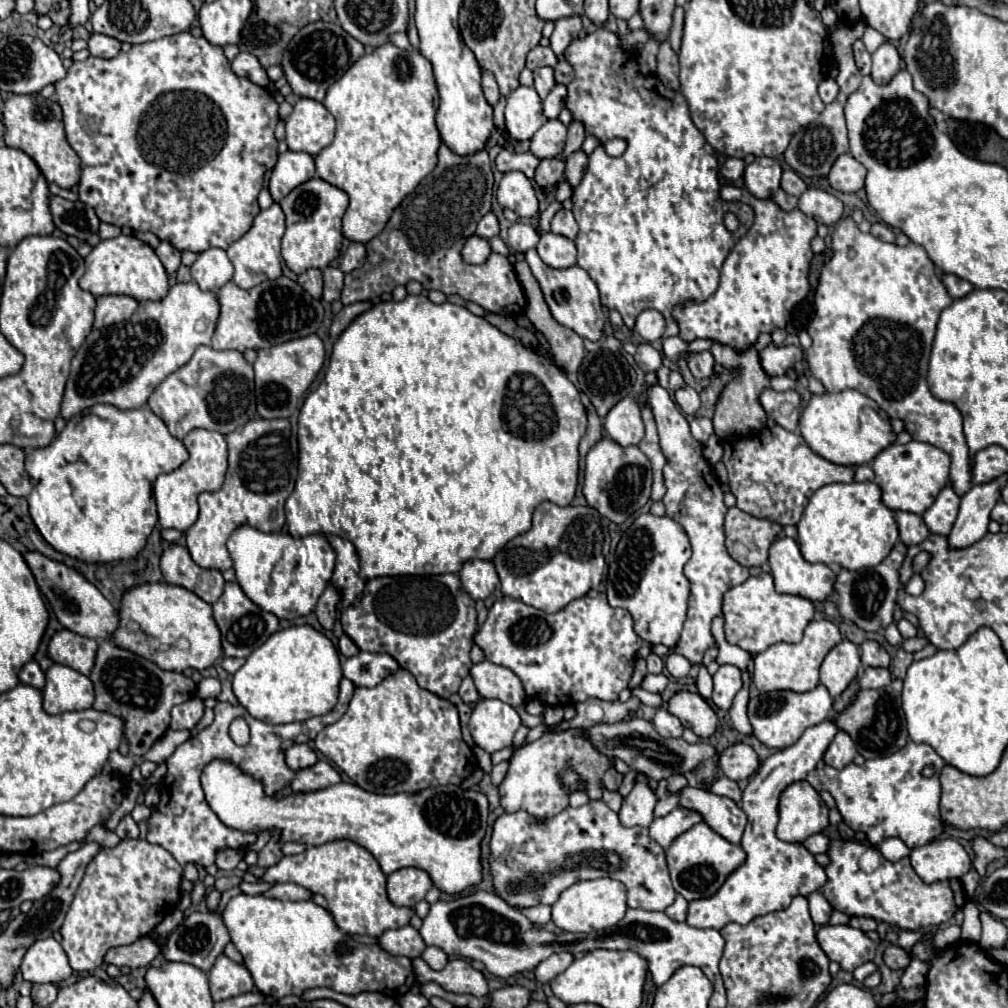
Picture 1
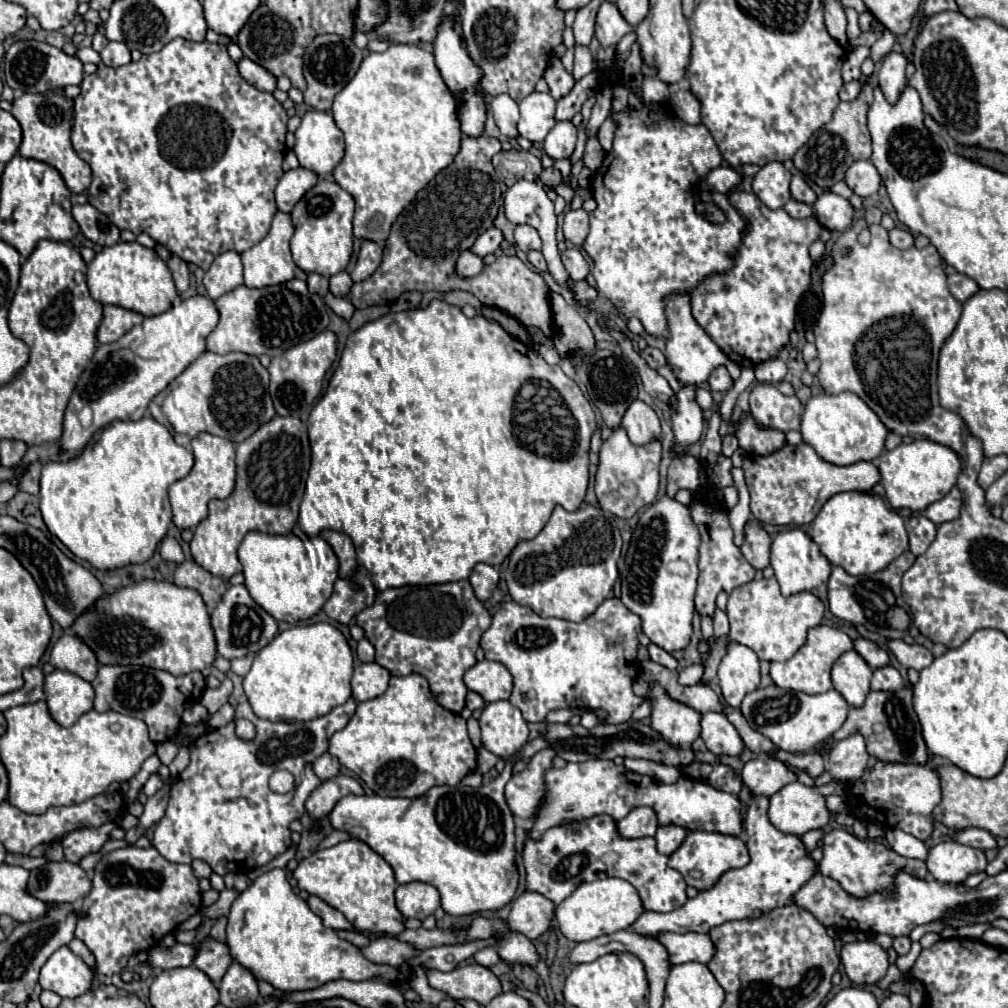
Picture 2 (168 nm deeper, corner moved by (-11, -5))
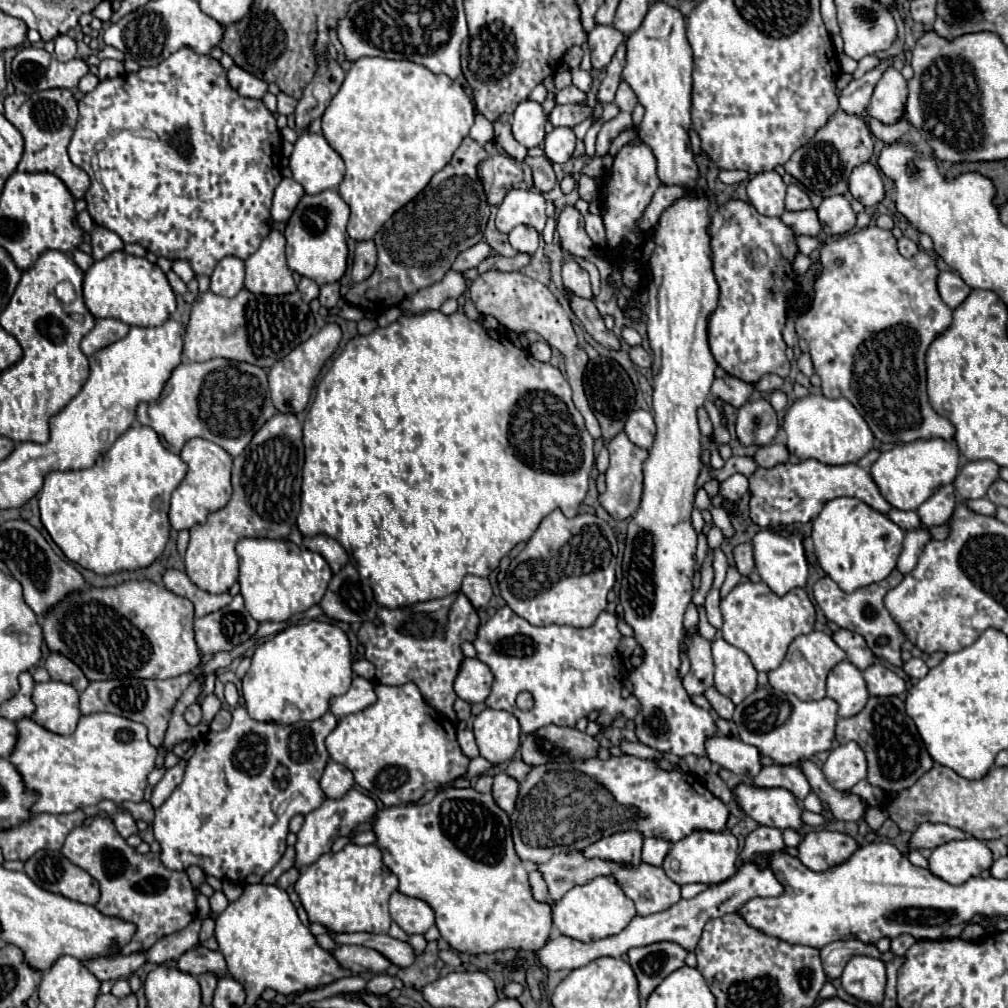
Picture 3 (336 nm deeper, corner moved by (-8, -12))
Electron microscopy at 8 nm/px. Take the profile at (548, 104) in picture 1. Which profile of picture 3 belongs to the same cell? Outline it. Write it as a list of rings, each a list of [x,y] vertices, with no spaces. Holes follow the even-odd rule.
[[[579,102],[579,104],[565,104],[565,106],[555,106],[553,112],[549,114],[549,120],[553,126],[567,126],[573,128],[579,122],[583,122],[593,110],[587,106],[587,102]]]

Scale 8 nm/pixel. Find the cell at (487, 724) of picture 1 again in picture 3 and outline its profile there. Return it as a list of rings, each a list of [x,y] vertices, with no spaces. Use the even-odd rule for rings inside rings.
[[[485,708],[475,716],[473,734],[485,760],[501,764],[513,758],[519,748],[519,722],[505,710]]]

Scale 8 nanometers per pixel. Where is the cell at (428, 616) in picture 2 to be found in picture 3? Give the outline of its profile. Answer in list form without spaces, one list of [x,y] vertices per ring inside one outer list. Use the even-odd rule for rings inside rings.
[[[455,592],[445,598],[417,602],[395,610],[381,608],[373,620],[361,624],[357,638],[365,646],[365,658],[369,658],[377,668],[375,680],[379,680],[379,684],[401,686],[405,682],[415,682],[429,706],[457,722],[453,710],[457,698],[453,682],[465,658],[461,644],[473,642],[477,630],[479,616],[475,608],[463,592]]]

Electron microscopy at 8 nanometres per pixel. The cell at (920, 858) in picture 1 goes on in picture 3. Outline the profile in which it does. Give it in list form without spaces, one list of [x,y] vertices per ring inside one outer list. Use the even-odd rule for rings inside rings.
[[[975,838],[947,842],[929,856],[929,870],[941,880],[959,886],[969,878],[979,876],[993,864],[991,850]]]

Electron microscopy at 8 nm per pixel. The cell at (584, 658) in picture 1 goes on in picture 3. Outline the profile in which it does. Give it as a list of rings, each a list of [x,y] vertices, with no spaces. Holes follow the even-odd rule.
[[[509,606],[499,608],[497,614],[479,628],[477,640],[473,642],[477,658],[485,662],[495,676],[485,704],[495,710],[511,712],[525,734],[549,724],[575,726],[575,722],[589,712],[599,712],[597,724],[601,730],[609,728],[617,716],[623,716],[625,720],[635,718],[641,708],[639,700],[635,696],[621,696],[623,672],[619,642],[623,636],[617,622],[615,614],[601,612],[589,628],[557,624],[533,626],[525,622],[525,618],[513,614]],[[523,690],[531,692],[535,698],[535,706],[529,712],[515,708],[515,696]]]

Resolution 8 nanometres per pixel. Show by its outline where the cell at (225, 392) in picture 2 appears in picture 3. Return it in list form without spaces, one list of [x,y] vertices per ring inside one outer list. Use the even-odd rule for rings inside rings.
[[[227,358],[207,362],[183,362],[167,380],[159,400],[139,404],[137,420],[153,428],[173,454],[195,436],[219,444],[231,456],[239,456],[251,442],[253,434],[275,414],[269,398],[267,374],[253,364]]]

